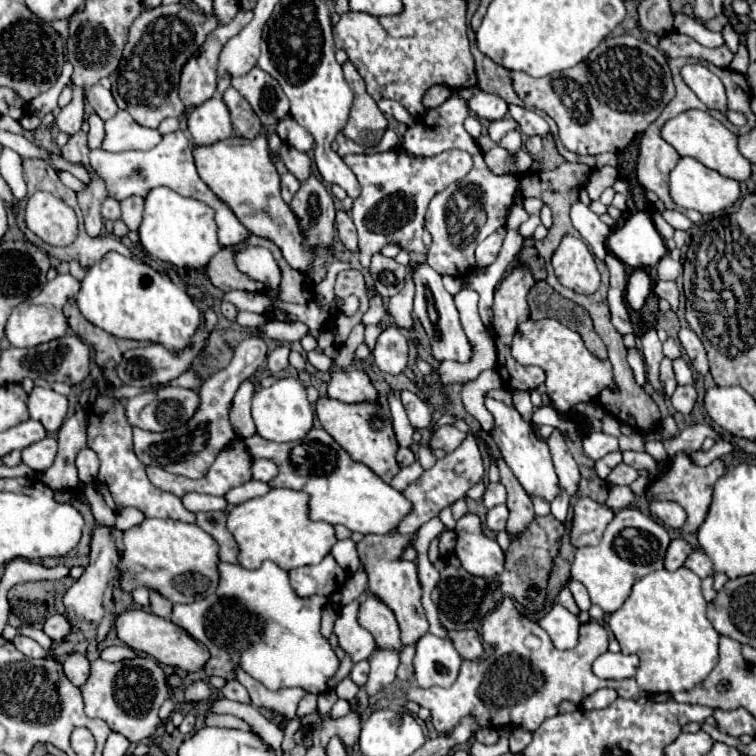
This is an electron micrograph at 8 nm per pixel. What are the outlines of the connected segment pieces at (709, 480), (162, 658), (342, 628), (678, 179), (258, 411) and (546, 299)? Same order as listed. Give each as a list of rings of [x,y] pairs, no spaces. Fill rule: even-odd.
[[[681,452],[669,462],[669,474],[665,474],[661,480],[651,482],[645,494],[647,494],[647,498],[655,496],[657,500],[673,500],[673,502],[681,504],[687,512],[687,520],[685,520],[681,530],[683,532],[697,532],[699,526],[703,524],[705,516],[707,516],[707,510],[709,510],[709,504],[711,504],[711,494],[713,494],[713,484],[723,474],[725,474],[725,466],[723,466],[721,460],[715,460],[709,466],[699,468],[687,458],[687,454]]]
[[[129,610],[121,616],[117,616],[115,628],[117,628],[117,634],[119,634],[121,642],[125,642],[129,648],[133,648],[137,652],[145,652],[145,654],[153,656],[161,664],[175,666],[175,668],[181,668],[181,670],[187,670],[187,672],[197,672],[209,660],[209,650],[205,648],[205,644],[193,640],[183,628],[173,624],[171,620],[159,618],[151,612]]]
[[[361,596],[359,600],[343,606],[341,614],[335,622],[335,634],[339,638],[339,644],[347,654],[351,654],[353,662],[367,660],[377,650],[377,644],[373,646],[371,632],[365,630],[363,626],[359,626],[359,622],[357,622],[357,606],[361,604],[363,598],[365,596]]]
[[[681,158],[679,164],[671,172],[671,198],[677,206],[697,210],[701,214],[711,214],[711,216],[721,216],[725,210],[733,208],[737,200],[741,198],[741,188],[737,180],[723,178],[721,174],[705,168],[701,162],[693,158]]]
[[[281,378],[269,388],[259,388],[253,394],[253,420],[257,434],[273,442],[297,442],[313,426],[313,408],[305,396],[305,386],[297,378]]]
[[[545,280],[537,282],[529,290],[527,302],[529,302],[529,310],[531,310],[531,318],[533,320],[541,320],[541,318],[559,320],[567,328],[573,328],[575,332],[581,332],[589,352],[593,352],[601,360],[607,358],[607,348],[601,342],[601,338],[595,334],[593,322],[589,318],[589,312],[583,306],[563,298]]]

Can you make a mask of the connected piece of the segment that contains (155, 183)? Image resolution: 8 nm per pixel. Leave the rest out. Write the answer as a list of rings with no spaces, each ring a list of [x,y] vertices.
[[[177,130],[173,134],[167,134],[161,138],[161,142],[151,148],[151,150],[131,150],[131,152],[107,152],[103,148],[91,150],[89,154],[91,158],[91,168],[105,180],[107,184],[107,192],[111,198],[115,200],[125,200],[129,196],[141,196],[145,198],[153,188],[165,186],[175,190],[181,196],[189,196],[195,200],[201,200],[205,204],[209,204],[215,212],[217,212],[217,226],[219,226],[219,236],[221,236],[221,244],[225,248],[245,240],[249,236],[247,228],[235,218],[235,214],[229,210],[229,206],[225,206],[211,190],[209,186],[199,178],[195,164],[193,164],[193,154],[191,154],[191,142],[187,140],[187,136]]]

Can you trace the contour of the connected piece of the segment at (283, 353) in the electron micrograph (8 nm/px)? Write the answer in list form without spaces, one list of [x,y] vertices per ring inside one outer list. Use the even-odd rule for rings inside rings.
[[[277,346],[269,356],[267,356],[267,370],[271,374],[277,374],[281,370],[287,368],[287,356],[289,356],[289,348],[287,346]]]

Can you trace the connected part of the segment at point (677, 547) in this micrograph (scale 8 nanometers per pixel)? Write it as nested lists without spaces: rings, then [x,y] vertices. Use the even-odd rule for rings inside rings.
[[[675,538],[671,542],[671,546],[669,546],[667,556],[665,556],[665,568],[671,570],[671,572],[677,570],[677,568],[681,568],[691,552],[693,552],[693,548],[683,538]]]

